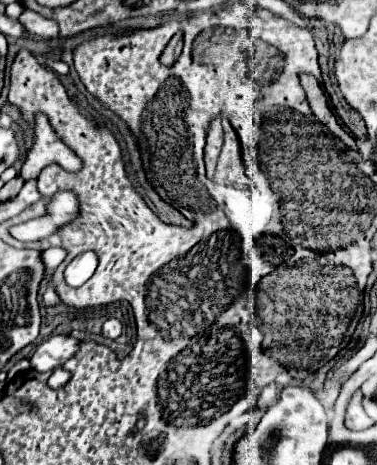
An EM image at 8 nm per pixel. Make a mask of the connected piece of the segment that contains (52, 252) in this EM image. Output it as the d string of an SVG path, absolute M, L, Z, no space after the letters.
M48 247L48 249L40 251L40 257L42 257L46 271L54 271L62 263L62 259L66 257L66 251L60 247Z

